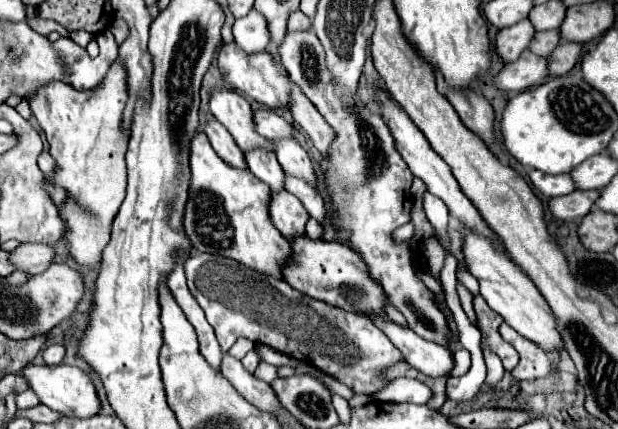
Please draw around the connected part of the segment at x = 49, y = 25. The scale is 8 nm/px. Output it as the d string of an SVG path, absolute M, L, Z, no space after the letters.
M40 17L27 20L28 25L41 35L48 36L52 31L57 31L62 37L69 37L70 32L53 20L45 20Z

